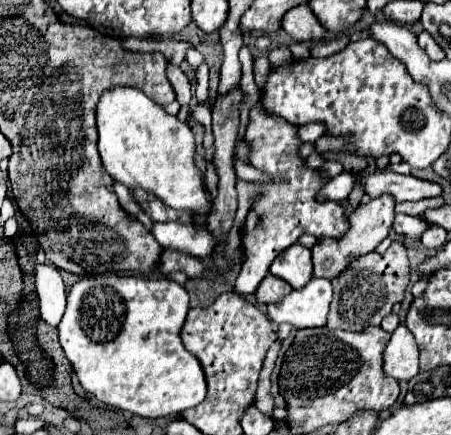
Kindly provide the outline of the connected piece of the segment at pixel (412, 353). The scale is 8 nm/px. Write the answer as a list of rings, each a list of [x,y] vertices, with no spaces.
[[[399,325],[393,331],[393,337],[385,347],[383,371],[397,381],[411,379],[413,375],[419,373],[417,343],[405,325]]]

